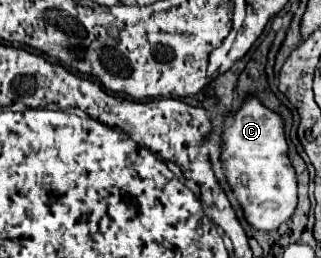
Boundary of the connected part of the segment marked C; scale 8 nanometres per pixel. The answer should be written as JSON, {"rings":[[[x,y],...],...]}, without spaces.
{"rings":[[[249,97],[225,123],[227,125],[221,135],[221,161],[227,169],[227,181],[243,207],[245,219],[261,231],[277,229],[297,207],[297,179],[287,157],[283,121],[277,113],[261,105],[259,99]]]}

